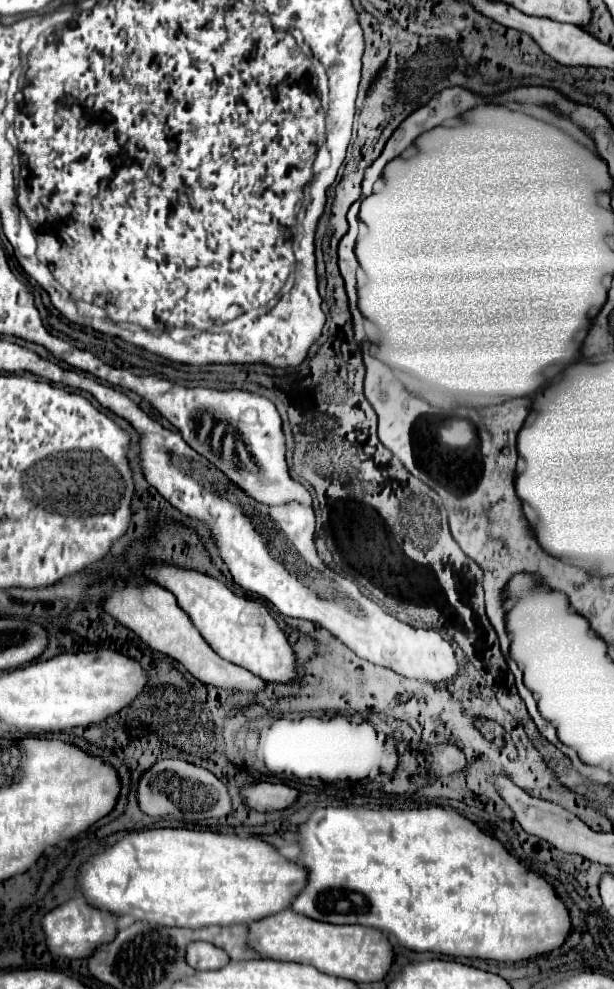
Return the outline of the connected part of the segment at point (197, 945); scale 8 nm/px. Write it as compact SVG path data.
M193 941L187 945L187 965L197 969L197 971L211 971L211 969L219 969L229 961L229 955L205 941Z

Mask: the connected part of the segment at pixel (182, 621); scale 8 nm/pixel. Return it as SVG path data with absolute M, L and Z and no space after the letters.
M159 585L123 587L123 589L117 589L111 597L107 597L107 601L103 603L103 609L107 613L111 613L117 621L121 621L125 627L135 631L149 647L183 663L199 681L203 681L207 685L245 689L245 691L263 689L263 681L257 675L215 655L215 651L209 647L209 643L197 631L197 627L193 625L189 615L179 607L179 603L171 591L167 591Z

